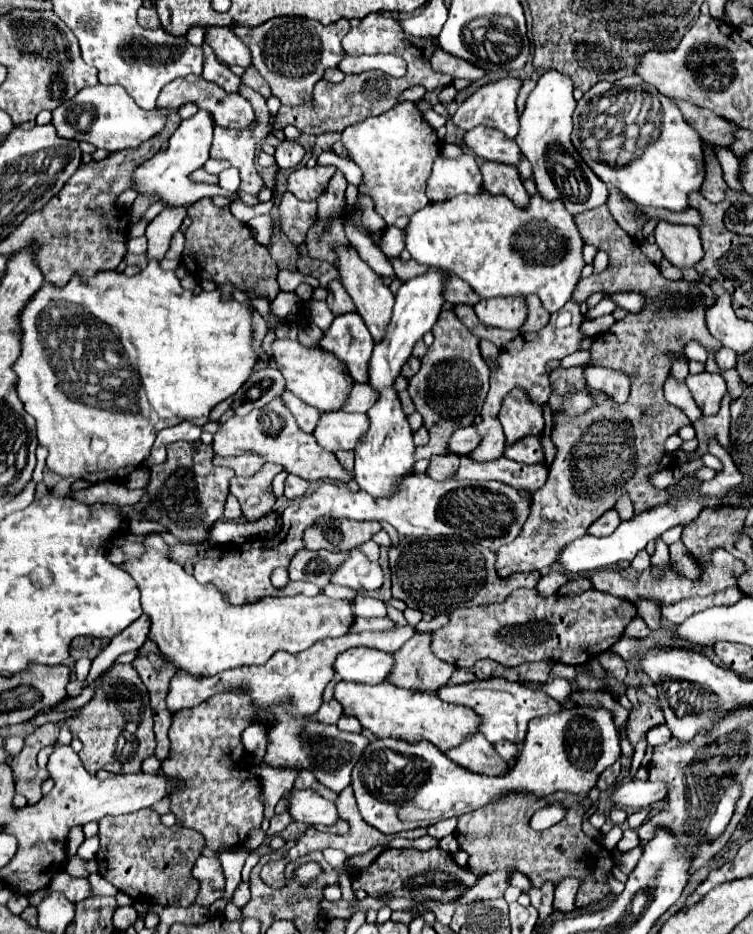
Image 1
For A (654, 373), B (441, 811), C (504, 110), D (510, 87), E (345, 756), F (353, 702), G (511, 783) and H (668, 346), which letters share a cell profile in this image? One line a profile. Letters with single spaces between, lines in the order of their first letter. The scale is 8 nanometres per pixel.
A H
B G
C D
E
F

